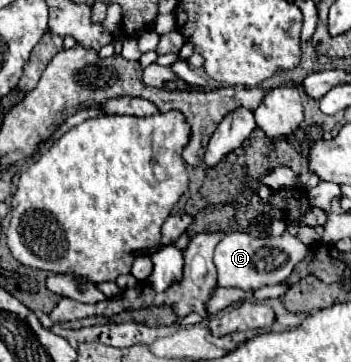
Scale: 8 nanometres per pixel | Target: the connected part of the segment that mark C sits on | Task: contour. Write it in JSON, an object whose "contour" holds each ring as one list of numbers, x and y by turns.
{"contour":[[230,232,214,250,214,264,218,270,218,286,234,286,240,290,256,290,270,284,284,282,294,266,306,256,308,246,296,236,258,236,254,232]]}

